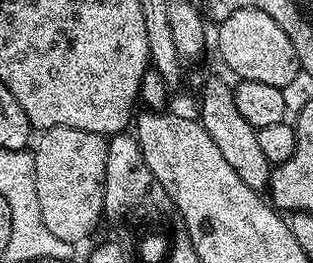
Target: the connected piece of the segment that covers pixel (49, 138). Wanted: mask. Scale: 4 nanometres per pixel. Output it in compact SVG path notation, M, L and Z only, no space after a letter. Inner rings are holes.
M61 126L43 131L39 138L34 146L34 180L38 183L42 220L58 240L79 244L95 232L96 225L104 218L108 138L103 134Z

